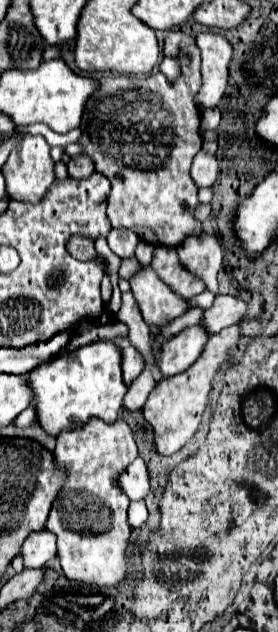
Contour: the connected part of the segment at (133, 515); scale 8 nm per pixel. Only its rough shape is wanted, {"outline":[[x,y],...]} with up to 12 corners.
{"outline":[[142,500],[130,502],[128,524],[140,528],[148,518]]}

